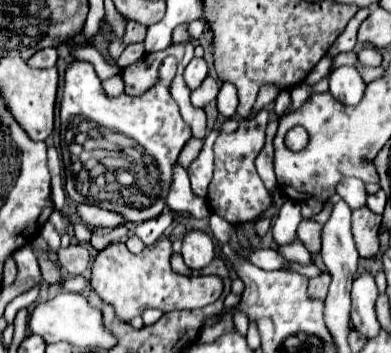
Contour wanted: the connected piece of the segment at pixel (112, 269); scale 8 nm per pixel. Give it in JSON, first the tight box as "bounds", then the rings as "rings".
{"bounds":[91,238,223,322],"rings":[[[161,238],[157,244],[145,248],[141,254],[131,254],[123,242],[115,242],[93,260],[91,268],[91,290],[107,304],[113,304],[115,314],[129,322],[133,316],[143,314],[147,308],[159,308],[163,312],[181,308],[203,308],[213,304],[221,292],[223,284],[217,276],[181,276],[171,270],[172,241]]]}

